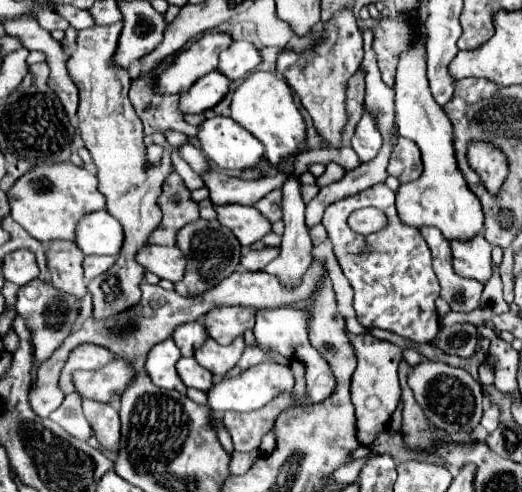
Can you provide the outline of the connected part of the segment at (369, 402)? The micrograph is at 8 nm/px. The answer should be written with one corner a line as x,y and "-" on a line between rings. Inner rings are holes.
347,332
349,336
349,344
353,346
355,350
355,356
357,356
357,368
351,376
351,400
355,404
355,416
357,416
357,430
359,430
359,440
363,446
369,446
377,432
384,431
389,428
389,423
393,410
397,408
399,404
399,398
401,398
401,388
399,388
399,378
397,378
397,364
399,360
403,358
401,356
401,348
387,342
387,340
377,340
375,336
371,334
351,334

